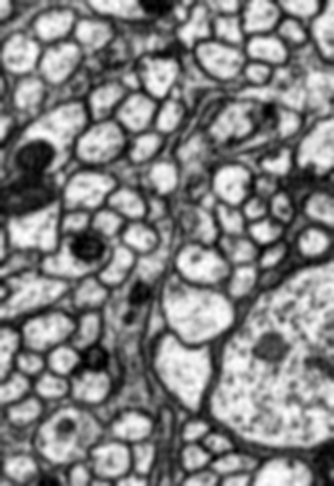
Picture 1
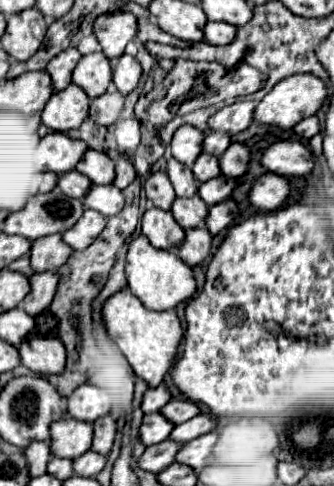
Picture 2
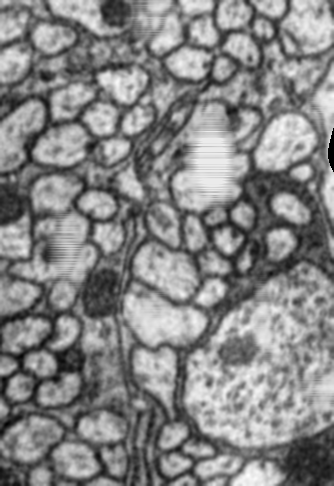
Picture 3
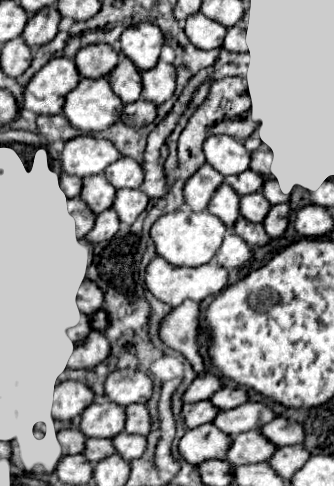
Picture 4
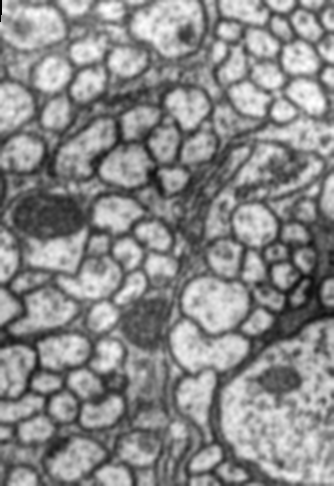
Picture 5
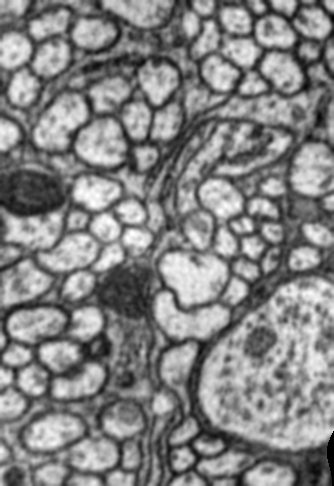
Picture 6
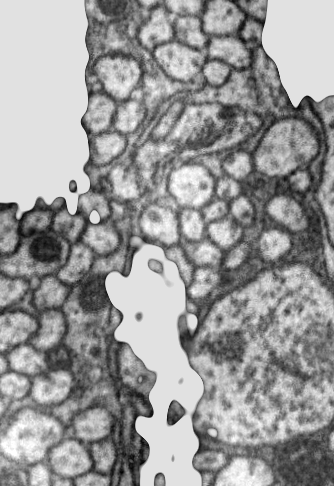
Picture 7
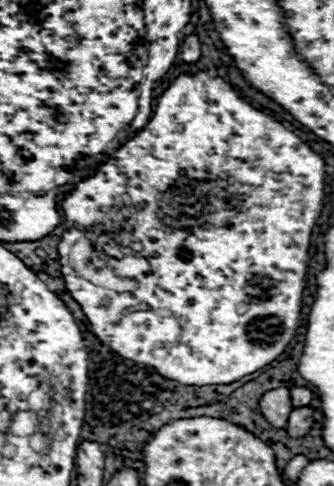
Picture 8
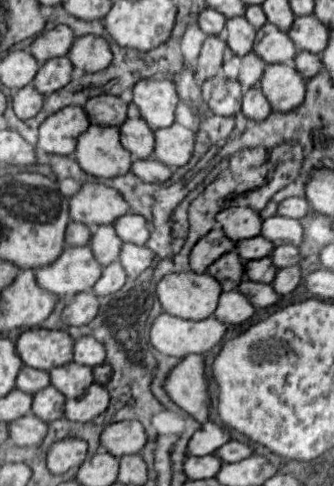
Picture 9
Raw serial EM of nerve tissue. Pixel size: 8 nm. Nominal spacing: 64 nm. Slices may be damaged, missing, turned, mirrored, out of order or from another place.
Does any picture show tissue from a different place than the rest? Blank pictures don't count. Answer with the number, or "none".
8

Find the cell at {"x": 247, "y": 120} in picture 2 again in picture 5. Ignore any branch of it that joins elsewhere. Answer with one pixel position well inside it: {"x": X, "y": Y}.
{"x": 307, "y": 212}

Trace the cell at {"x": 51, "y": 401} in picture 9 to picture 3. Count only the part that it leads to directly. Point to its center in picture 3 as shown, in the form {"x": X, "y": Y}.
{"x": 20, "y": 387}

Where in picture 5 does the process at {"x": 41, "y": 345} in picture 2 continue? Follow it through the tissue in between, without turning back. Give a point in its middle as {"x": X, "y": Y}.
{"x": 102, "y": 415}

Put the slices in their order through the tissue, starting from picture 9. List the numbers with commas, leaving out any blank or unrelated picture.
9, 4, 6, 5, 3, 7, 1, 2

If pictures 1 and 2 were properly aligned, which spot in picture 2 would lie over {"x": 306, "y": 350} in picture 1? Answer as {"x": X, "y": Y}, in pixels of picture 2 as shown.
{"x": 267, "y": 313}

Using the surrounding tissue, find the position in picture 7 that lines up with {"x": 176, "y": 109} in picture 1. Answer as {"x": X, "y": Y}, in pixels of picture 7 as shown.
{"x": 132, "y": 109}

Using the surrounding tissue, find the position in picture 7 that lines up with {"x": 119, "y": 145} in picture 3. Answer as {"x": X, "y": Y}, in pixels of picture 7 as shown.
{"x": 116, "y": 144}

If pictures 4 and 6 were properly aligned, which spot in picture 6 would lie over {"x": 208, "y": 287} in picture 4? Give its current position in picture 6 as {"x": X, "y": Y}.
{"x": 216, "y": 327}

